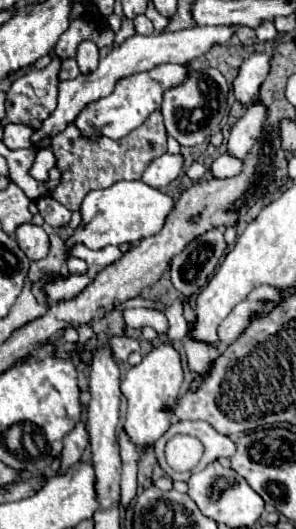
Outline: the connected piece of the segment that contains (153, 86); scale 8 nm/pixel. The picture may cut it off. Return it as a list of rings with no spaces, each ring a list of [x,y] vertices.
[[[160,64],[160,66],[156,66],[148,72],[140,72],[140,74],[128,76],[128,78],[122,78],[116,84],[116,90],[110,96],[88,104],[78,114],[74,124],[82,132],[84,138],[106,136],[106,138],[112,138],[112,140],[120,140],[126,134],[130,134],[134,128],[138,128],[154,110],[158,110],[164,90],[168,90],[168,86],[176,86],[176,84],[184,82],[186,74],[188,74],[188,70],[184,66]]]

